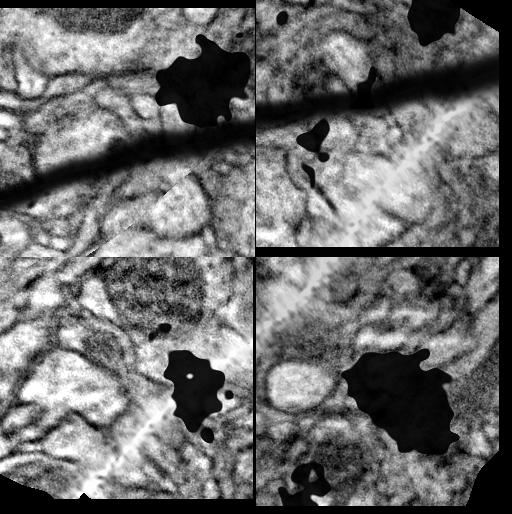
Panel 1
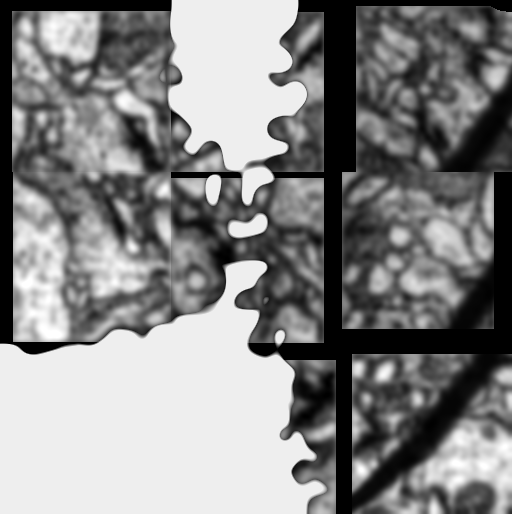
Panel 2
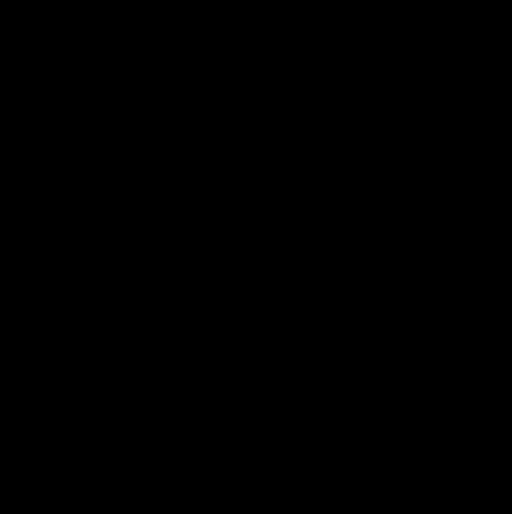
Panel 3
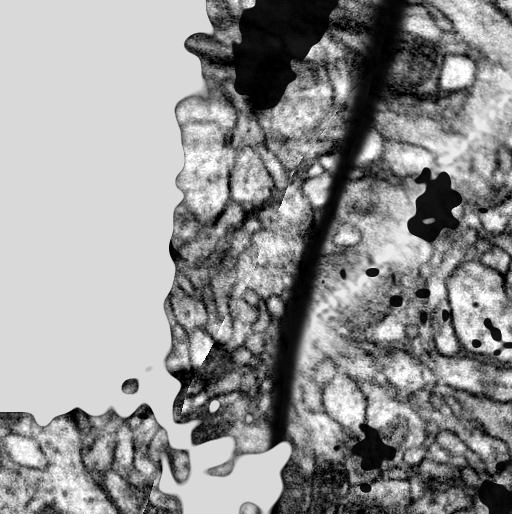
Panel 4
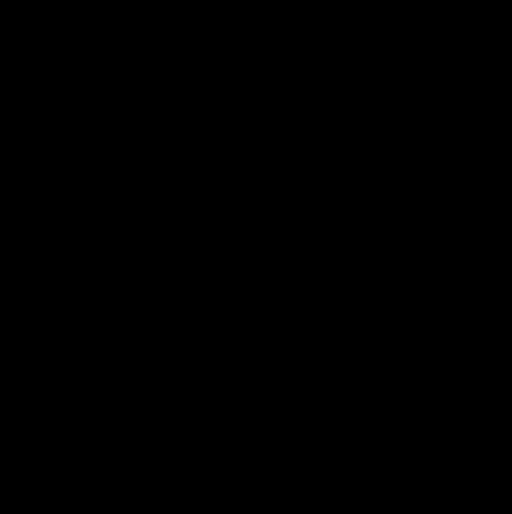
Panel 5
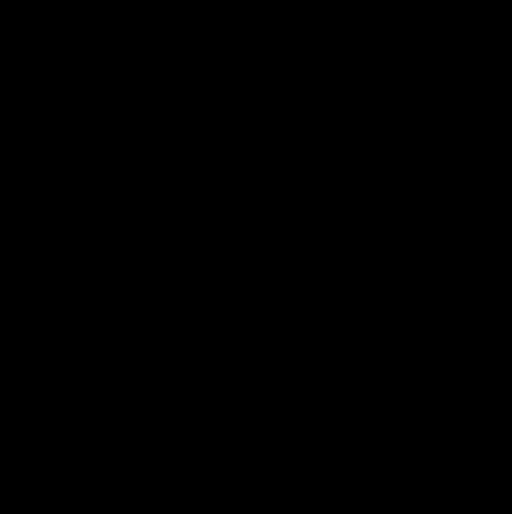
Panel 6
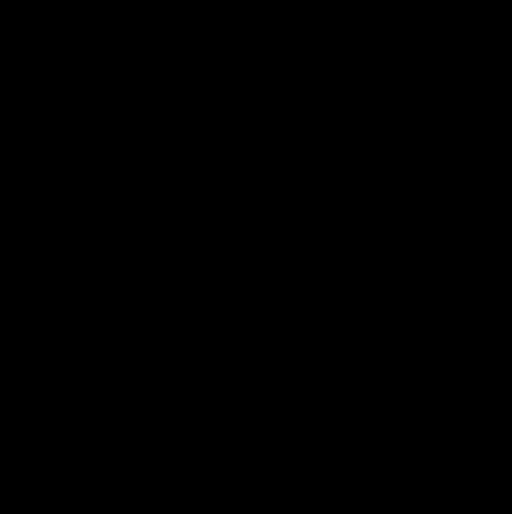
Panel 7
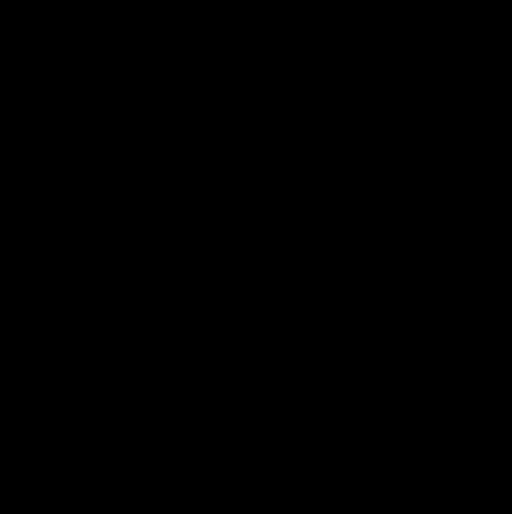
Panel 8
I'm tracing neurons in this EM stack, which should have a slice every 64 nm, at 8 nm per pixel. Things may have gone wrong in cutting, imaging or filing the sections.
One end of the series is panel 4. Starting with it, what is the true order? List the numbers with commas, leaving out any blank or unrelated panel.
4, 1, 2

